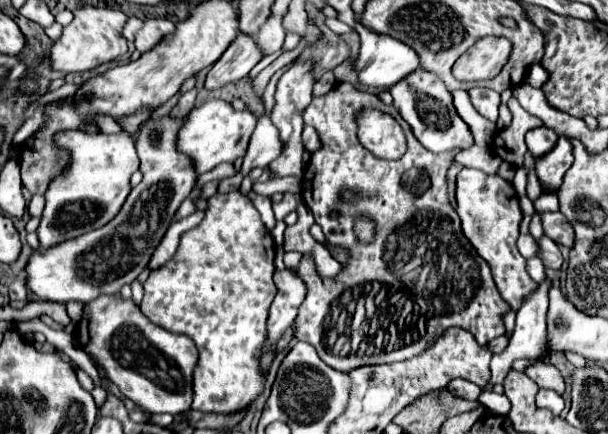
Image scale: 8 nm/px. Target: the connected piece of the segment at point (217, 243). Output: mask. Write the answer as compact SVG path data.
M239 191L225 195L215 193L207 199L205 219L191 231L183 233L175 259L171 259L165 267L149 273L143 285L145 297L139 305L141 311L155 325L161 325L173 333L189 335L199 349L199 359L193 371L193 409L233 413L247 407L261 393L263 377L259 371L259 357L267 339L267 311L277 291L273 283L273 257L273 237L265 229L251 199Z

